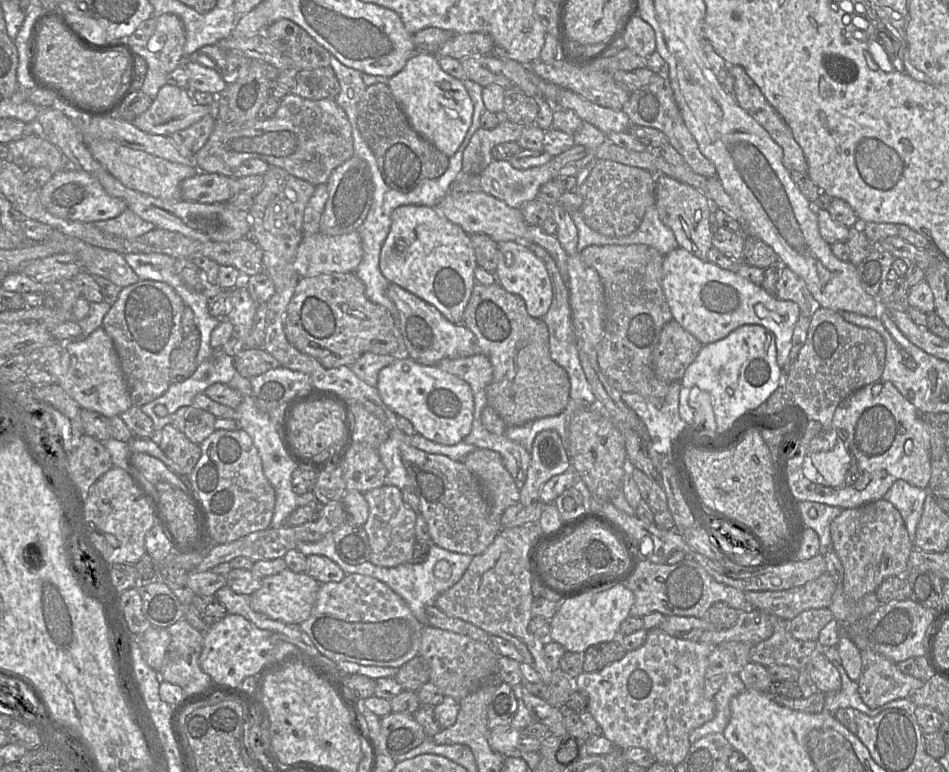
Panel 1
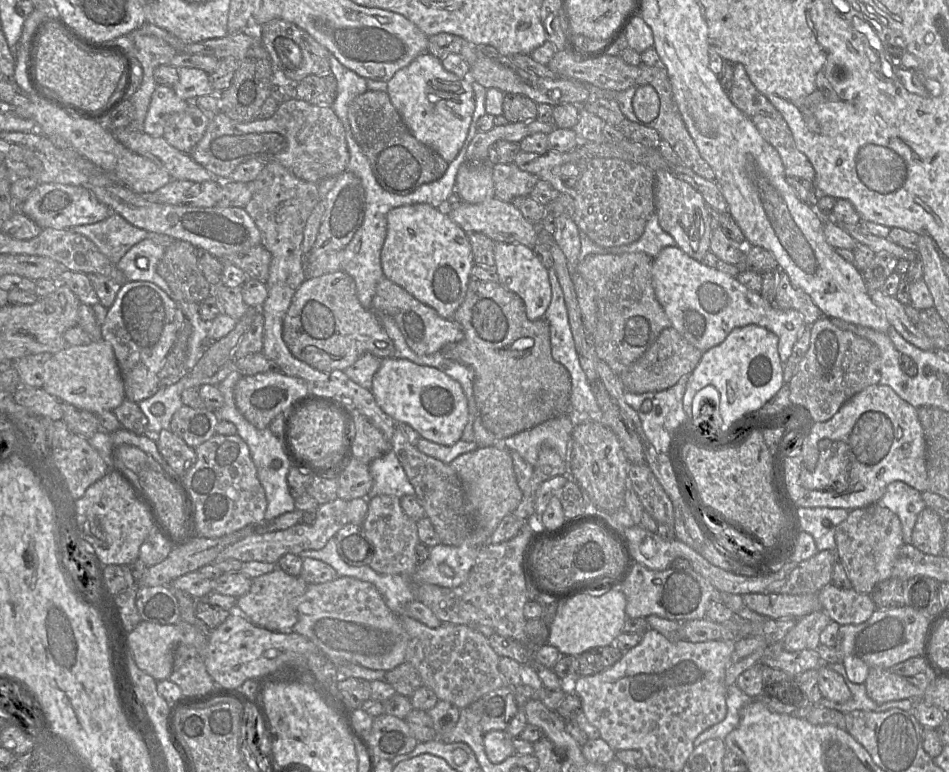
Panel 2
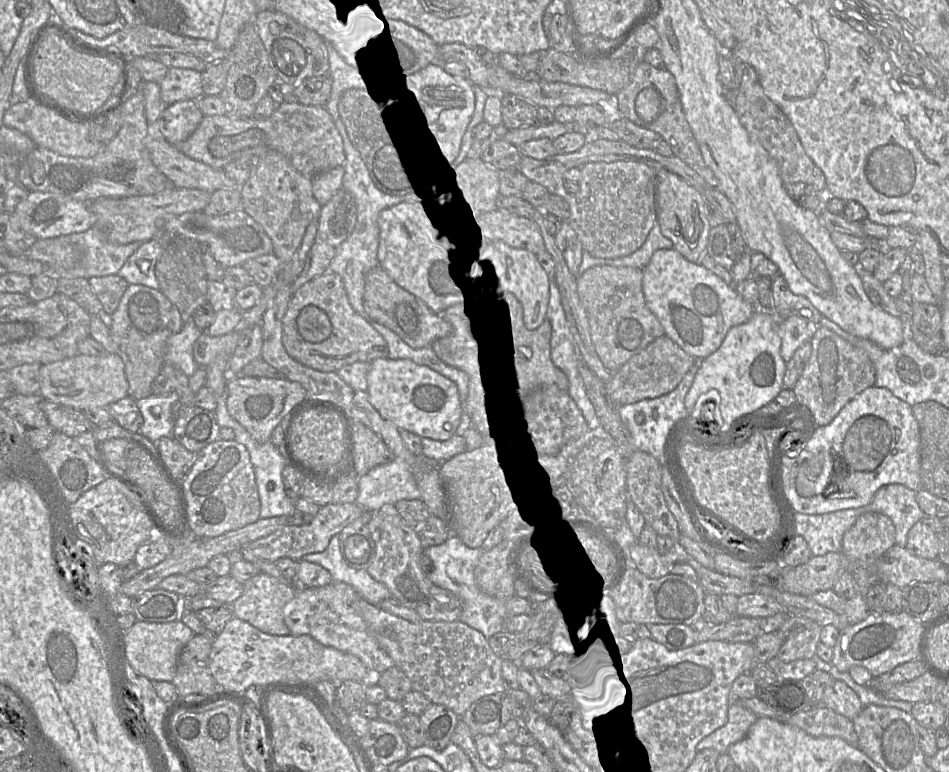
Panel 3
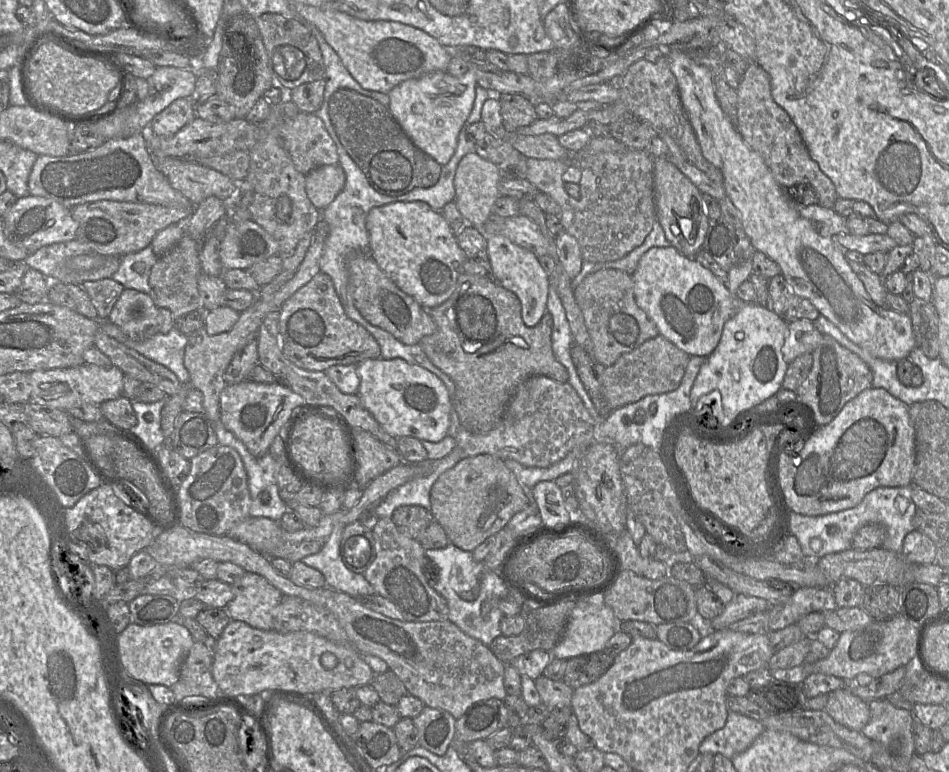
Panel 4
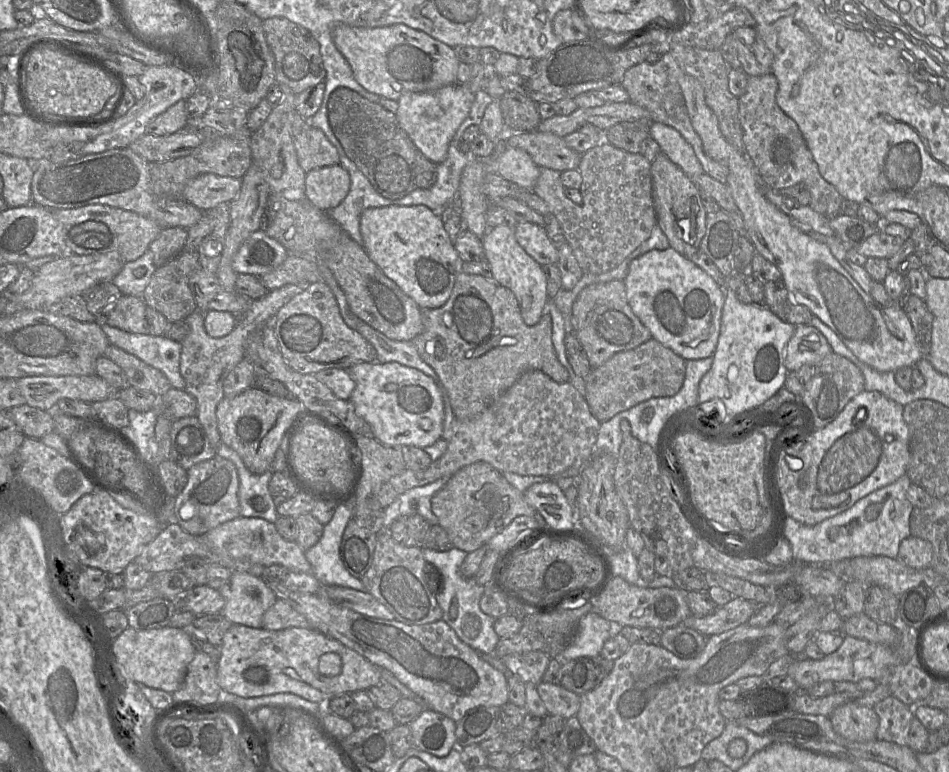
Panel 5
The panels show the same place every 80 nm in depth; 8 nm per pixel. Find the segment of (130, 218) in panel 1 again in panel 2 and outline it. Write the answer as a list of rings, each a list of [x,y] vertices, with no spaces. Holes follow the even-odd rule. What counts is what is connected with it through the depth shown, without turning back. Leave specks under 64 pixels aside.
[[[112,213],[101,222],[71,229],[92,241],[114,265],[117,265],[133,246],[146,239],[153,240],[153,235],[158,235],[130,224],[117,213]]]

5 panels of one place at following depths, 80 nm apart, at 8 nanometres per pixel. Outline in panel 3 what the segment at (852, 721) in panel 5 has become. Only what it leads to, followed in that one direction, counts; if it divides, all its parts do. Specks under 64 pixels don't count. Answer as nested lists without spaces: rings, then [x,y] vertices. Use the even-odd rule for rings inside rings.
[[[836,679],[825,687],[822,704],[851,720],[864,708],[859,696],[843,681]]]

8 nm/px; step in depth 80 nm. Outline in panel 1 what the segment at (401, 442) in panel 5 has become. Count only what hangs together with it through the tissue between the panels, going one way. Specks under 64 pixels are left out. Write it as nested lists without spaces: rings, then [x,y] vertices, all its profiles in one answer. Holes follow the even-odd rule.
[[[411,357],[396,359],[380,370],[376,388],[388,408],[408,419],[417,433],[433,442],[455,445],[471,431],[474,414],[471,387],[463,379],[436,366],[422,365]]]

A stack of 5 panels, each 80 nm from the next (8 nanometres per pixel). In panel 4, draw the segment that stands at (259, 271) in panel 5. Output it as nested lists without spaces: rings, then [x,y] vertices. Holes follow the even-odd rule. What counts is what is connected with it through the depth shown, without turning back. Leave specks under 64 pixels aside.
[[[247,220],[237,228],[229,229],[220,248],[220,262],[224,270],[241,269],[248,270],[254,264],[279,254],[277,242],[255,221]]]

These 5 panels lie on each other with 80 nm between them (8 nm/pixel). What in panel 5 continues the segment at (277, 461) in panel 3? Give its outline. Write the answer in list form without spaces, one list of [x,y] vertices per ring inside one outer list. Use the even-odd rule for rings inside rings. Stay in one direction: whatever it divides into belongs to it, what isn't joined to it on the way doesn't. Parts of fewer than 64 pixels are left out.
[[[222,441],[217,447],[217,455],[232,461],[237,469],[240,516],[258,517],[274,523],[278,514],[268,488],[273,472],[270,469],[262,474],[250,472],[237,452]]]

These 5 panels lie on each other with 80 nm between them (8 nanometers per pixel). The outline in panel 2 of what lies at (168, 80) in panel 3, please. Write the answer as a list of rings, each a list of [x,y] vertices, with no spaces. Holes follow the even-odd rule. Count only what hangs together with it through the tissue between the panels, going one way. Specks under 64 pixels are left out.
[[[176,68],[179,80],[172,87],[176,95],[186,101],[194,101],[197,97],[217,93],[211,87],[209,74],[197,68]]]

